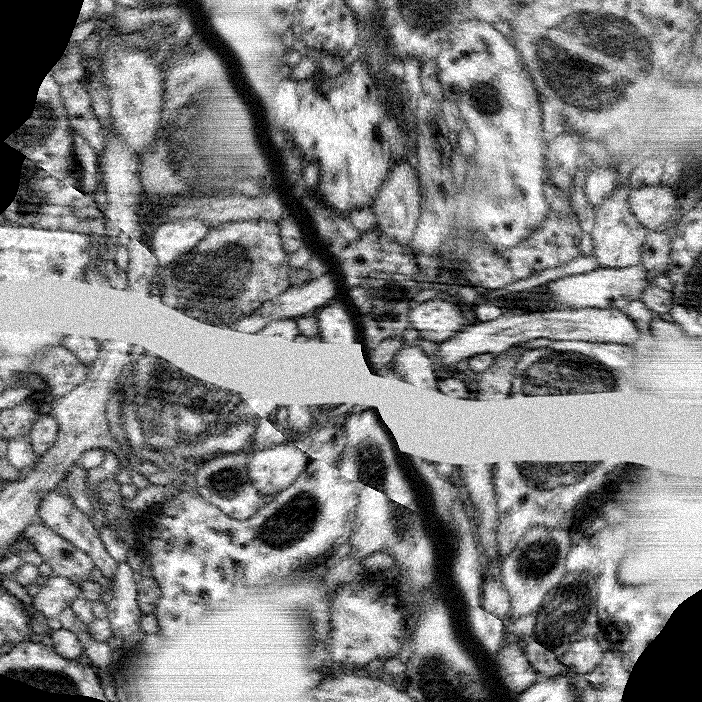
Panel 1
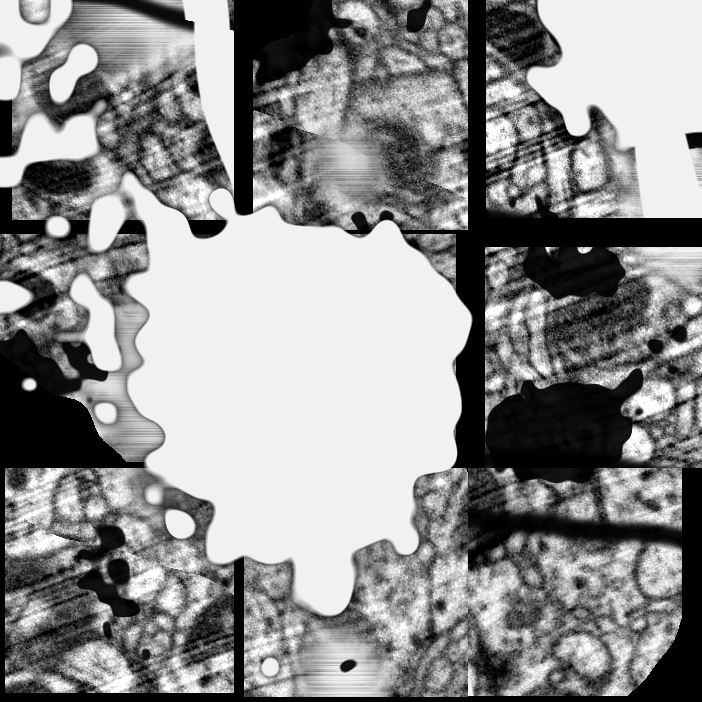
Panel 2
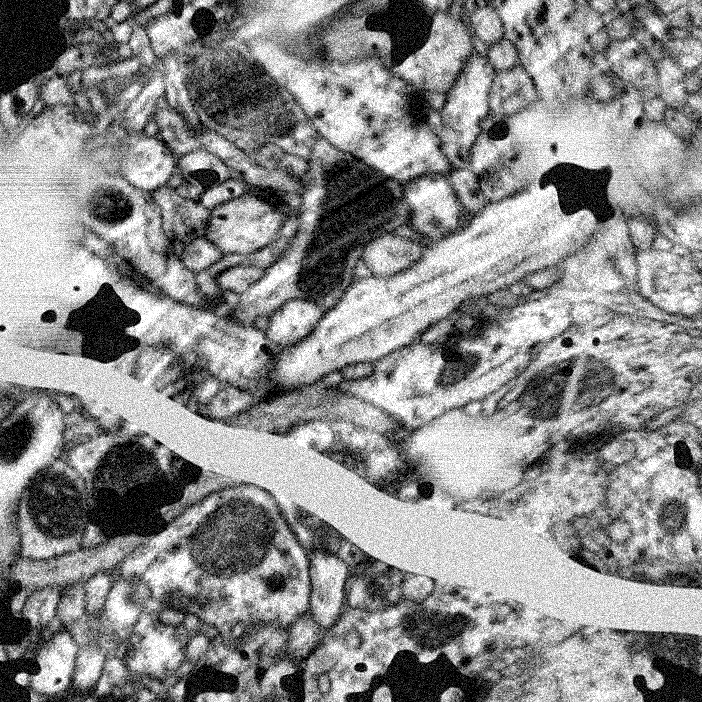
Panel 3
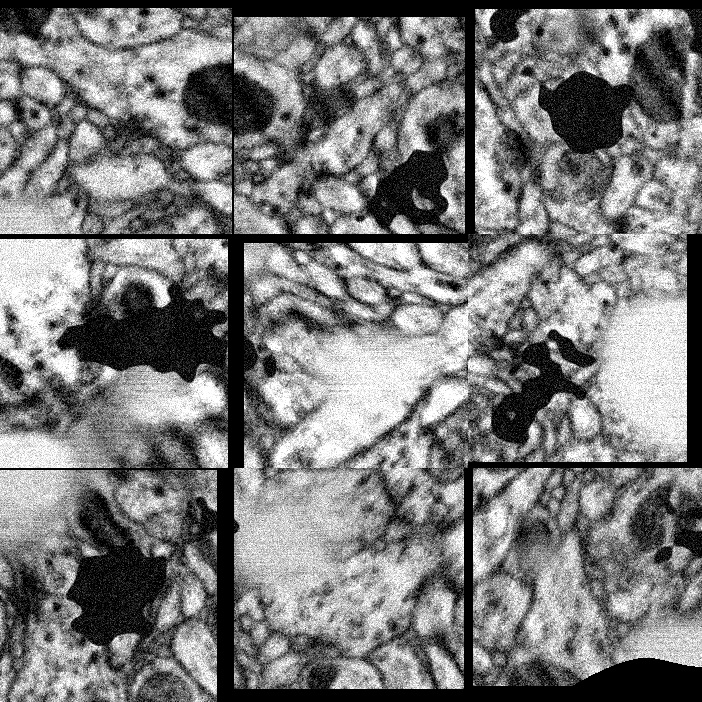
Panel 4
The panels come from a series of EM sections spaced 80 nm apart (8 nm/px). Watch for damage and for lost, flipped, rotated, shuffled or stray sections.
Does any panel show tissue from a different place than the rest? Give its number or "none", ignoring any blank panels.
none

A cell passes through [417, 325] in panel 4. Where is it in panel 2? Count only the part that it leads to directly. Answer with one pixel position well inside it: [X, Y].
[589, 171]

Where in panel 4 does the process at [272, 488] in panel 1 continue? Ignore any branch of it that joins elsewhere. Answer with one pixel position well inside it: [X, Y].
[209, 161]

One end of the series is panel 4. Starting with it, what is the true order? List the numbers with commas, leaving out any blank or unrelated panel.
4, 3, 2, 1

